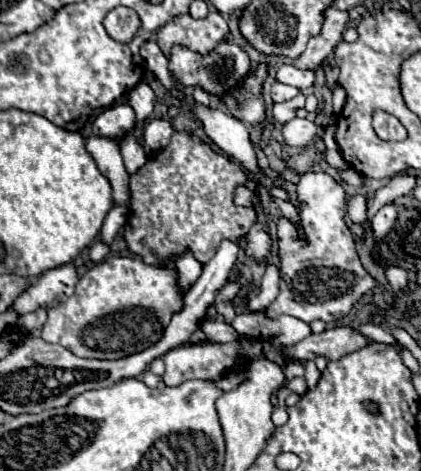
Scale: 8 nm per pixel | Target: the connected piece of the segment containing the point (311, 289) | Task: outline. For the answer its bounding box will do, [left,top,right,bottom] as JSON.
[266,172,376,322]

